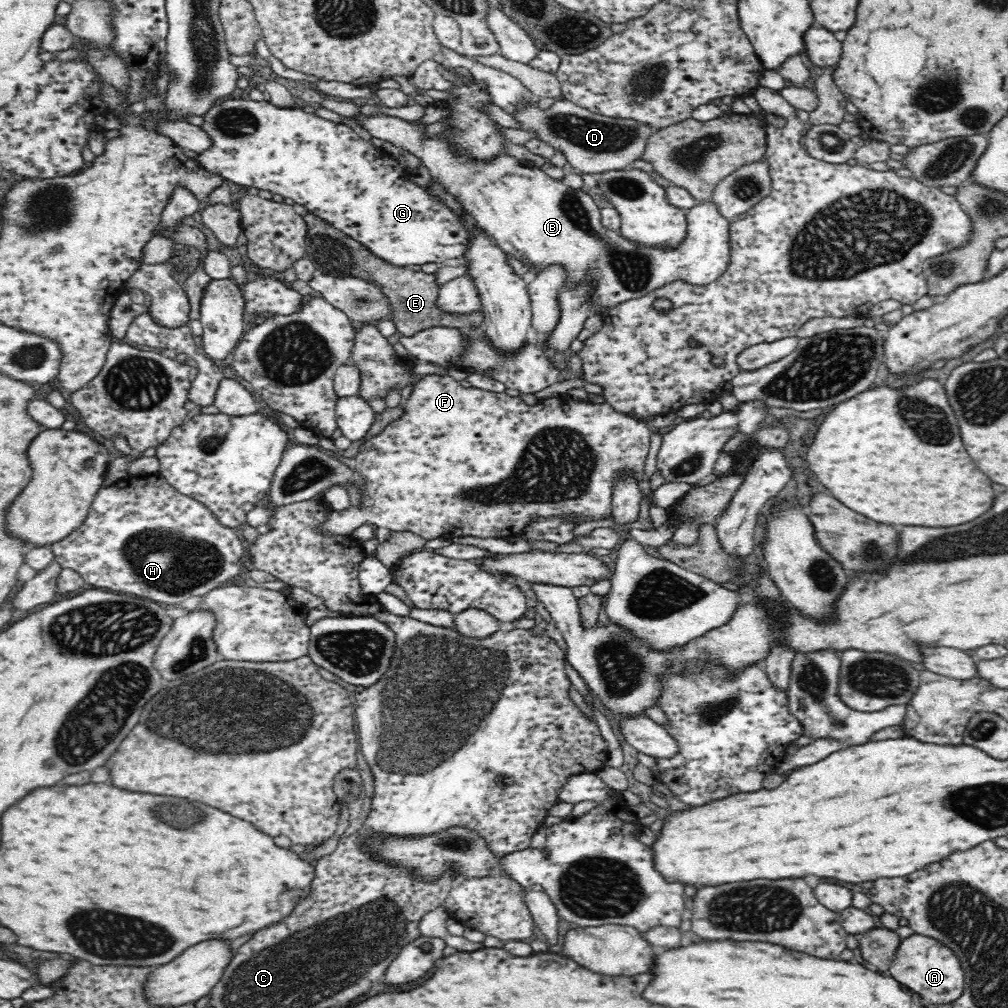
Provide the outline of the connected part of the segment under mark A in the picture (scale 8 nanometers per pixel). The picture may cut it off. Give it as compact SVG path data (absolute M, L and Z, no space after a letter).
M912 934L904 938L898 946L898 952L890 966L890 976L900 982L902 986L910 988L924 1003L950 1004L962 996L965 978L962 976L961 962L954 956L954 952L944 946L942 942L934 940L924 934Z

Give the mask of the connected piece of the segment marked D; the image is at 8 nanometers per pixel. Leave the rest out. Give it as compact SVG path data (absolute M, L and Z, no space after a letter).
M556 99L547 111L530 104L524 112L514 114L523 124L524 130L536 130L537 137L543 139L555 150L560 150L567 158L567 163L575 173L591 175L622 170L630 163L643 158L648 139L656 131L650 123L634 120L633 118L614 118L586 110L569 100Z

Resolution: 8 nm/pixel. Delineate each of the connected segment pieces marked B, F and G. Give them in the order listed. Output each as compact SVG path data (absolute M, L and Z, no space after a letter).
M361 115L361 124L372 137L384 139L393 143L402 150L408 150L424 161L424 165L430 169L433 178L456 196L462 206L474 218L476 225L491 234L504 251L511 258L519 260L526 269L532 273L531 277L540 275L551 266L562 266L564 269L564 291L572 286L584 284L594 286L587 294L587 304L601 316L608 314L608 310L614 310L622 302L628 302L634 298L642 298L646 294L668 286L672 282L685 282L692 286L706 286L716 281L726 269L729 258L729 221L720 216L714 203L708 200L701 202L686 213L685 235L676 246L656 247L656 245L644 245L638 241L632 241L620 231L606 228L602 223L601 203L581 189L572 189L568 185L556 181L548 174L544 174L540 168L529 166L519 162L514 157L505 155L492 163L476 163L468 161L464 157L452 155L446 141L438 139L423 140L422 127L420 130L410 125L410 122L383 115L364 119Z
M436 373L417 377L411 394L404 399L405 414L391 423L388 423L378 434L364 439L357 448L355 456L355 472L361 476L360 501L356 506L350 505L344 510L333 511L324 524L324 531L336 534L351 534L369 524L382 526L390 531L410 531L425 538L474 536L474 538L507 538L510 536L523 535L523 529L536 522L538 518L559 518L570 524L582 524L592 520L607 520L611 514L611 502L613 499L614 486L622 476L631 476L634 482L642 482L644 478L644 466L650 446L651 431L646 422L634 419L616 411L607 403L595 404L588 400L574 399L568 394L560 397L547 398L534 405L527 404L520 397L509 396L502 388L485 390L476 387L462 387L458 381L449 375Z
M232 96L224 97L212 103L212 106L208 107L208 110L204 114L201 114L202 124L200 128L205 130L212 140L212 146L208 150L204 150L202 154L198 154L194 161L198 163L198 166L208 171L208 173L220 176L224 181L230 181L234 184L240 184L240 186L247 186L250 188L259 188L260 190L268 190L272 195L280 195L286 198L291 198L296 204L300 204L311 214L316 217L324 219L324 221L331 224L334 228L341 230L344 234L356 239L356 241L364 244L368 247L372 253L377 257L383 258L385 261L392 263L394 266L406 266L408 264L426 264L426 262L437 262L440 266L447 263L459 261L459 256L463 253L467 240L467 230L459 224L456 215L452 211L448 211L448 208L440 205L440 203L434 203L430 199L430 195L423 189L418 188L417 185L406 184L404 188L404 182L396 186L396 166L397 162L394 157L383 154L380 149L375 148L370 140L360 138L354 130L352 130L348 124L342 122L336 124L330 120L326 120L319 115L306 113L302 108L288 107L280 108L270 103L270 101L251 100L234 98Z

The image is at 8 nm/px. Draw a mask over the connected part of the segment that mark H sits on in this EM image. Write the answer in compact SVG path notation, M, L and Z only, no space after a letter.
M128 472L124 478L120 478L112 484L102 486L98 491L94 502L90 506L90 510L81 522L80 526L77 526L70 534L67 534L63 539L53 542L50 545L52 552L54 553L55 560L62 565L62 568L71 568L82 575L82 578L96 588L107 589L108 591L114 591L122 594L133 594L140 598L148 598L150 600L159 602L168 606L178 605L184 600L188 600L190 596L200 596L200 594L208 594L208 592L220 588L234 576L238 576L238 572L241 569L241 563L238 562L244 554L244 546L242 546L242 540L238 537L236 530L232 527L222 525L216 515L212 512L212 509L208 509L208 506L204 503L197 501L196 499L180 493L176 487L172 486L172 483L166 481L166 477L162 473L154 474L139 474L132 475Z

